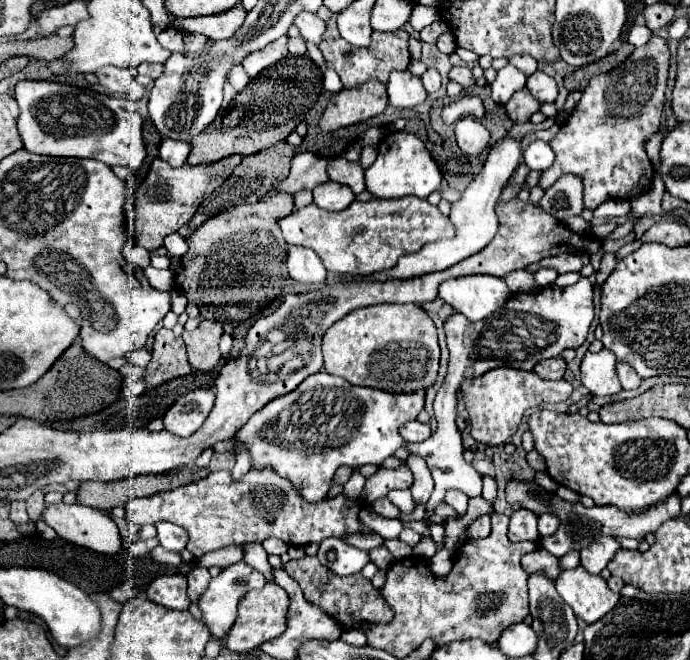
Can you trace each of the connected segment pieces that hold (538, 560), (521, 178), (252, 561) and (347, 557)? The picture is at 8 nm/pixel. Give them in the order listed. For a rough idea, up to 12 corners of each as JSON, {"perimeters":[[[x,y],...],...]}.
{"perimeters":[[[543,548],[527,552],[521,560],[527,574],[547,572],[559,576],[559,560]],[[519,164],[503,188],[501,200],[511,200],[523,188],[529,168]],[[245,544],[245,562],[273,582],[273,568],[261,544]],[[339,538],[321,542],[317,558],[339,576],[357,574],[369,554]]]}

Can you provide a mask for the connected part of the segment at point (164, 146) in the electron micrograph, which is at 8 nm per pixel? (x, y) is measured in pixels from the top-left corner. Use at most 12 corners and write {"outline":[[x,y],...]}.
{"outline":[[165,138],[159,158],[171,166],[183,166],[191,146]]}

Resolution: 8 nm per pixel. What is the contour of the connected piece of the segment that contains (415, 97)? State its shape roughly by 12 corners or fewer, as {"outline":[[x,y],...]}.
{"outline":[[391,72],[389,104],[415,108],[427,98],[421,78]]}

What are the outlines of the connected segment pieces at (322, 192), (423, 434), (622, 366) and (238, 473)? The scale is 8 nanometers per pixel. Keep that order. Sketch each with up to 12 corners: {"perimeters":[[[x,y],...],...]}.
{"perimeters":[[[327,180],[313,190],[319,208],[345,210],[355,194],[345,184]],[[413,420],[401,426],[405,442],[423,442],[431,436],[429,424]],[[619,362],[623,390],[639,388],[641,378],[629,364]],[[247,452],[237,454],[232,479],[245,476],[251,470]]]}

